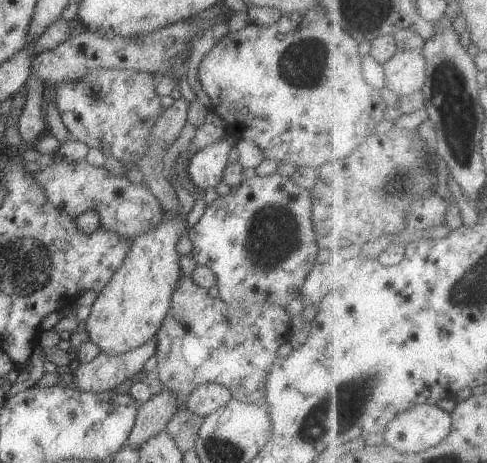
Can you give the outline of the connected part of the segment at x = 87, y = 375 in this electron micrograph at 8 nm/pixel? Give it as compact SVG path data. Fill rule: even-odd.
M152 338L140 347L122 355L108 355L100 352L98 357L85 364L80 364L72 372L71 385L83 392L109 392L123 381L128 381L135 374L143 372L146 361L155 355L157 341Z

